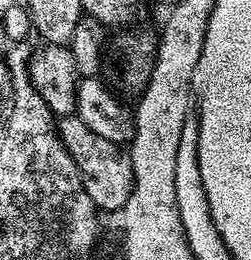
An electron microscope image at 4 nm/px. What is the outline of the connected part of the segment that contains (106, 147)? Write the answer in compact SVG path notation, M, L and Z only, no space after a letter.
M77 116L59 117L56 129L68 156L72 156L82 177L82 187L88 192L94 205L102 212L106 212L106 210L121 211L134 187L134 173L129 153L121 145L96 135Z

